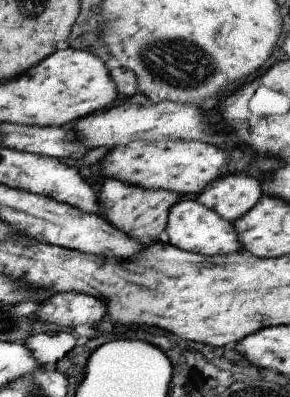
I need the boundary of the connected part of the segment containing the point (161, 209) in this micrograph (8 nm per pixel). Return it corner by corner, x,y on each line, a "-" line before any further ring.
107,178
103,180
103,186
101,186
97,198
101,204
99,216
145,248
151,244
163,242
163,232
167,228
169,210
179,200
177,194
173,194
173,192
143,190
143,188
135,188
135,186
123,184
119,180
107,180

